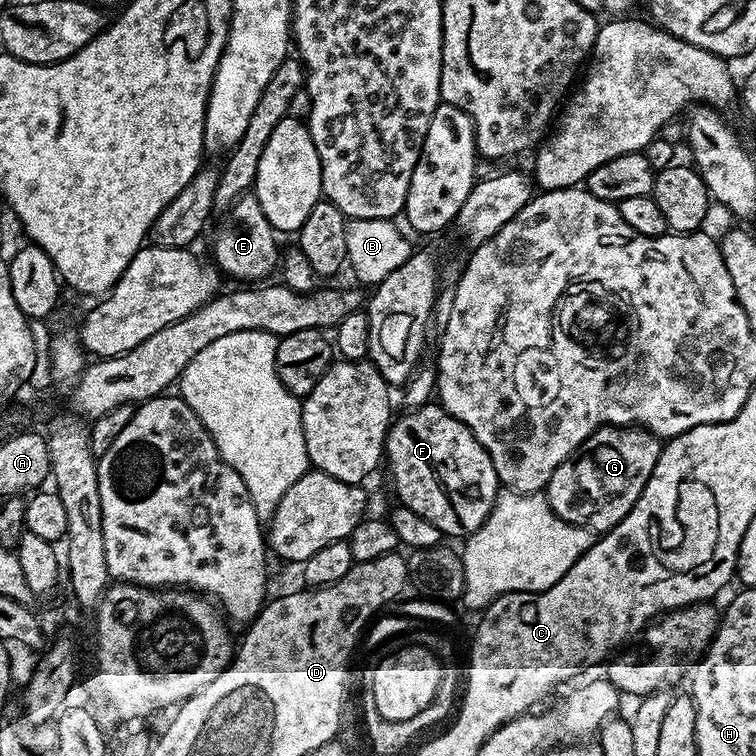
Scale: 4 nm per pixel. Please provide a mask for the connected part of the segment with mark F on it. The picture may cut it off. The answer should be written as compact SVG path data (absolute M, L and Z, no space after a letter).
M429 402L403 414L405 416L397 415L391 421L388 437L384 440L386 468L388 464L392 484L400 495L399 503L414 510L414 514L422 514L426 522L434 522L434 526L438 526L438 530L445 537L472 536L486 522L491 508L495 505L497 493L502 488L490 454L484 449L482 442L474 438L470 429L445 408L441 408L439 403Z

